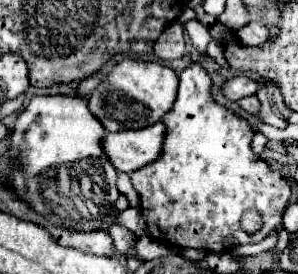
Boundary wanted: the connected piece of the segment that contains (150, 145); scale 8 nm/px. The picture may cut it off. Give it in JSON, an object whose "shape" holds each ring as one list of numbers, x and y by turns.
{"shape":[[158,122,154,126,146,126,140,130,124,130,124,132,106,132,102,136,102,150,106,152,108,160,112,162,112,166,118,172,132,172,138,170,140,166,146,166,148,162,154,162,154,158,158,158,160,154,160,146,164,142,164,126]]}

